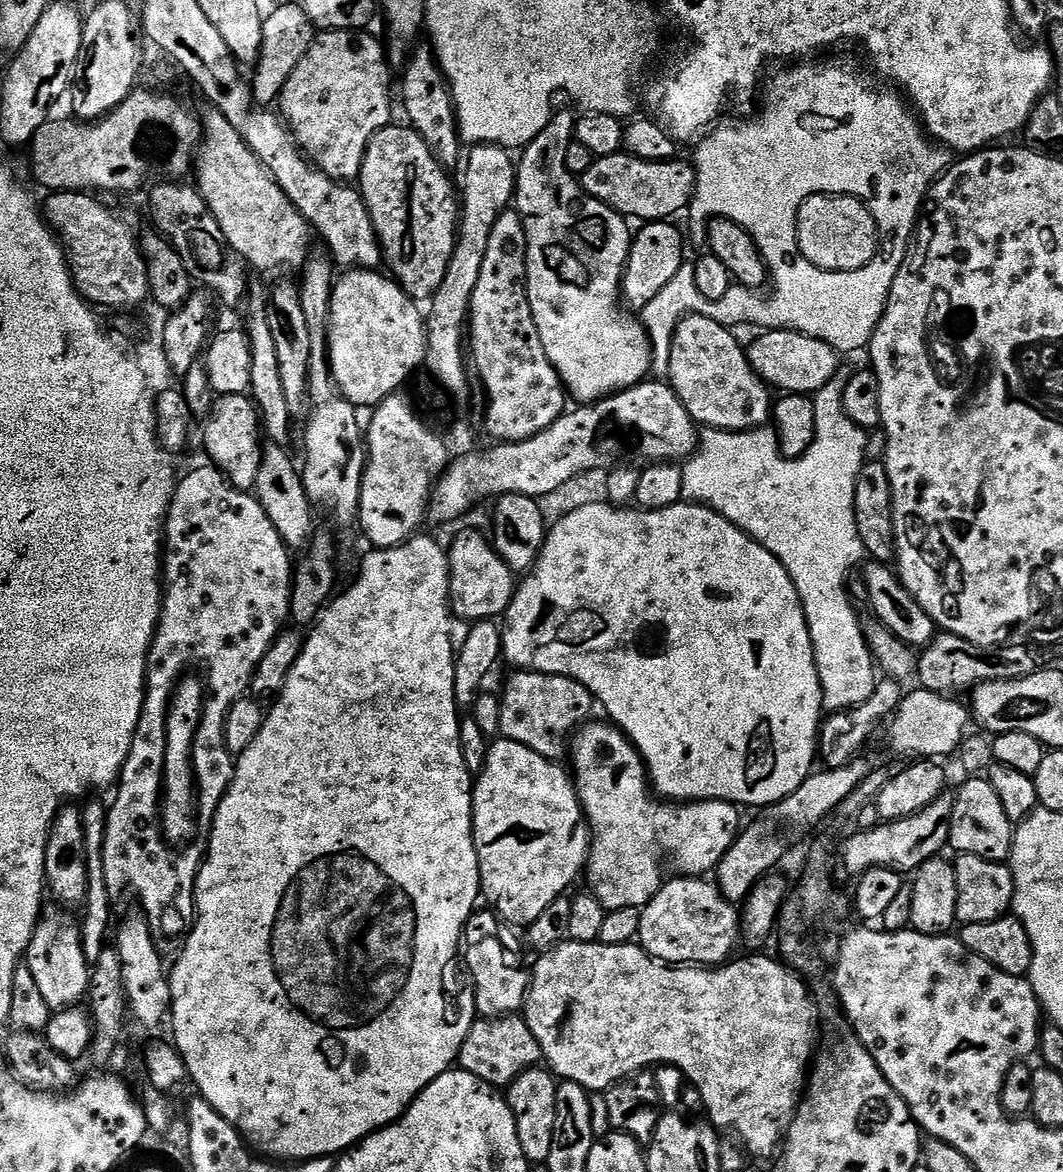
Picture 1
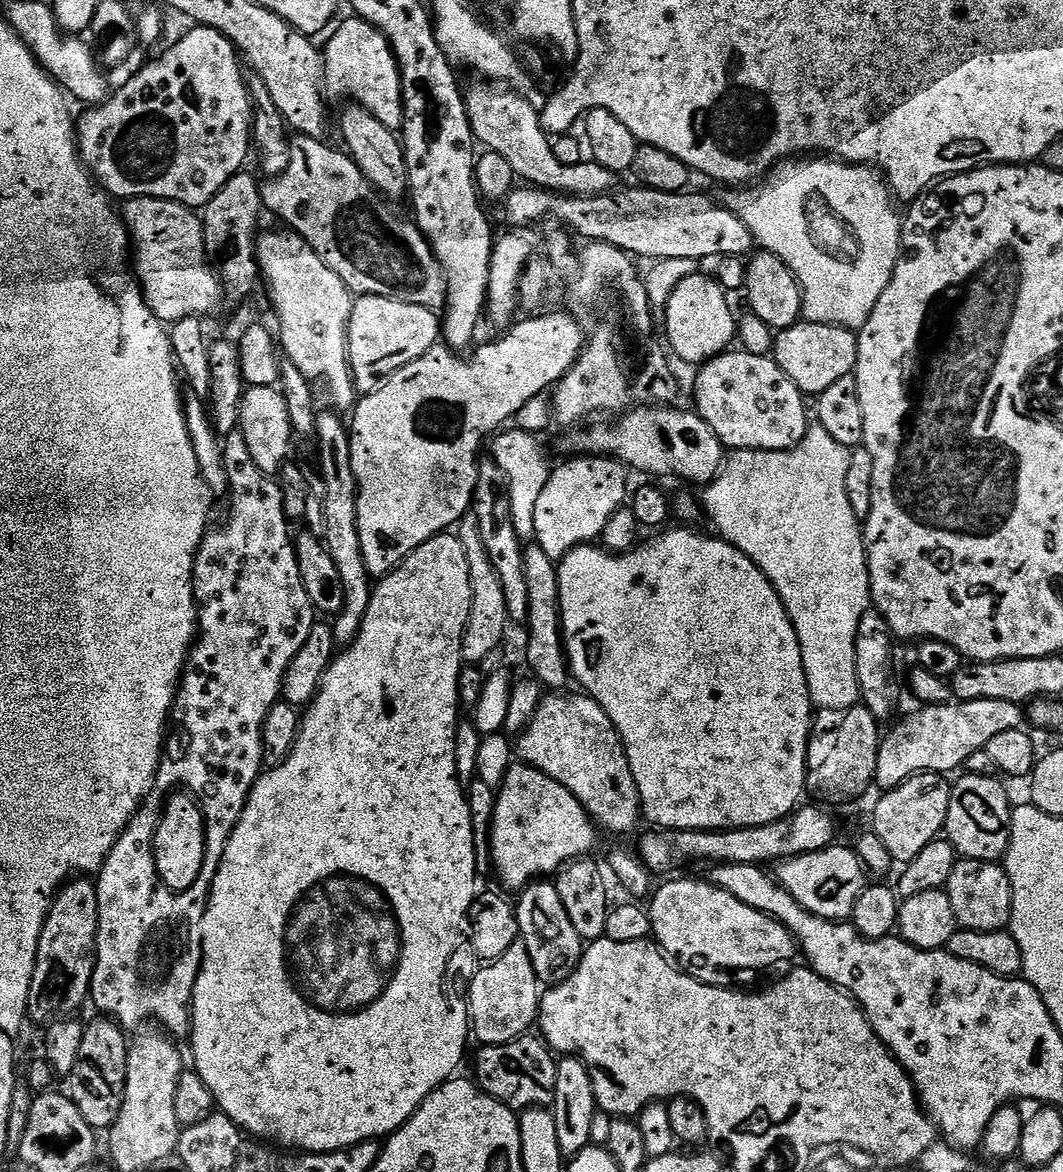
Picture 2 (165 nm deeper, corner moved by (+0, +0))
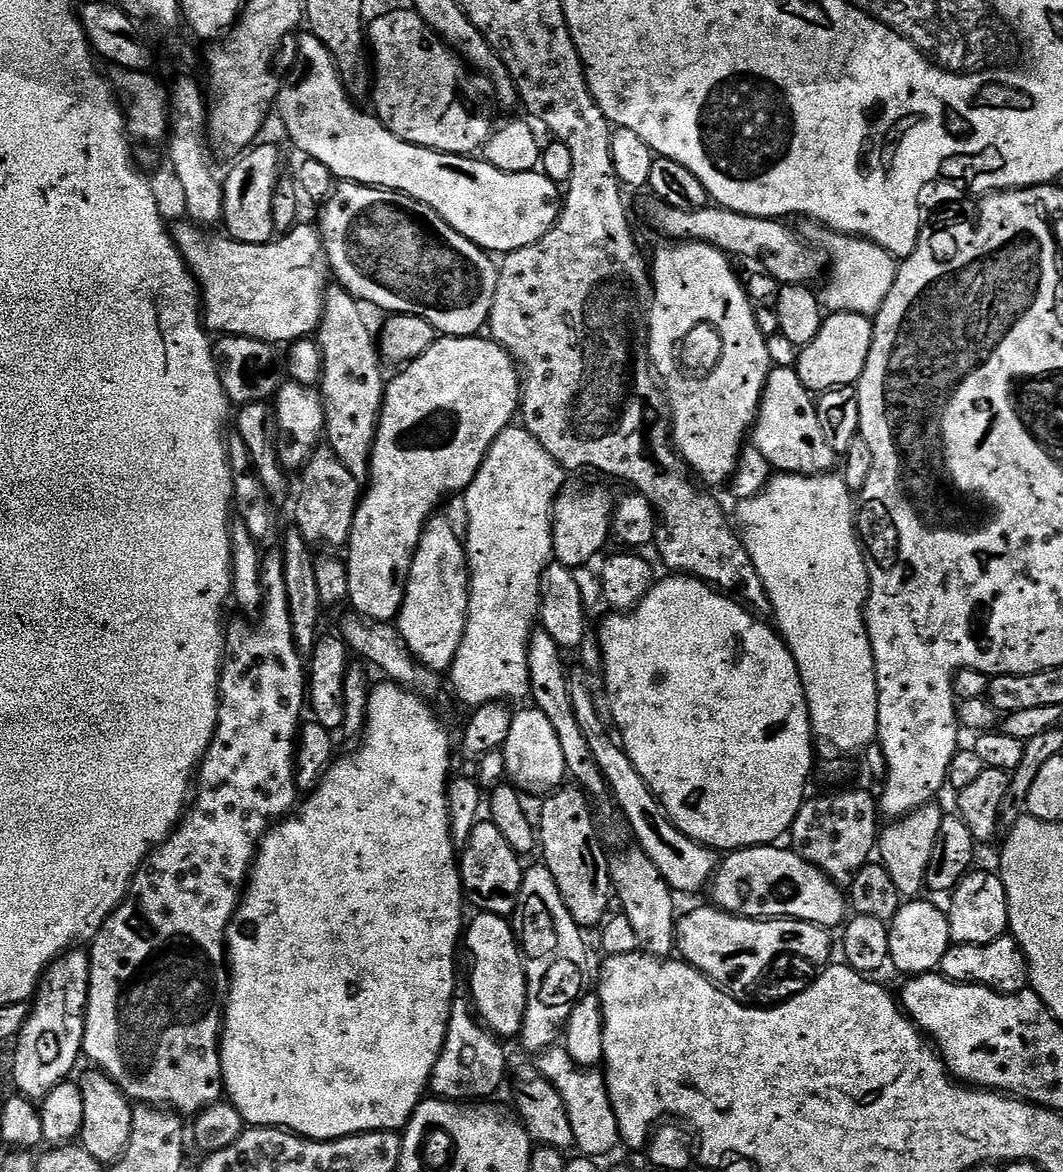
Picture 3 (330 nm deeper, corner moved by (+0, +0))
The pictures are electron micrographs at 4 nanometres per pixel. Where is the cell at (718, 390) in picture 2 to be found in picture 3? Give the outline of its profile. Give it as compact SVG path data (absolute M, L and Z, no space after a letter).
M773 367L756 412L756 423L750 429L750 444L766 458L769 469L794 476L821 476L837 467L838 453L826 442L818 423L813 393L802 382L795 367Z

